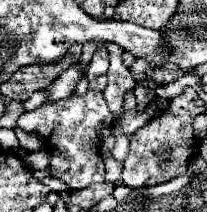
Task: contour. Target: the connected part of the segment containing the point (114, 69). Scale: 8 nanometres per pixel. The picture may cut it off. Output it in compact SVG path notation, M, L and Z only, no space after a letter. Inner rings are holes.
M105 43L107 49L109 49L109 55L111 55L111 67L107 71L107 77L109 77L109 83L107 83L107 89L103 91L103 97L113 113L113 131L123 131L117 127L119 119L123 117L125 109L123 109L123 97L135 89L135 79L131 77L129 69L123 65L123 51L115 45L115 43Z

